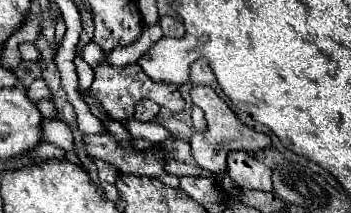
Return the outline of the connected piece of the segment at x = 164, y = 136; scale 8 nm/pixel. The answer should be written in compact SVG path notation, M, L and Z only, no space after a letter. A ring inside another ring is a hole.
M129 118L125 126L129 128L129 132L131 132L133 138L149 140L149 142L153 142L155 146L157 146L157 144L163 144L163 142L167 142L167 140L175 140L173 134L171 134L167 128L163 128L161 124L157 124L157 122L149 122L149 124L147 124L147 122L139 122L139 120L135 120L135 118Z

